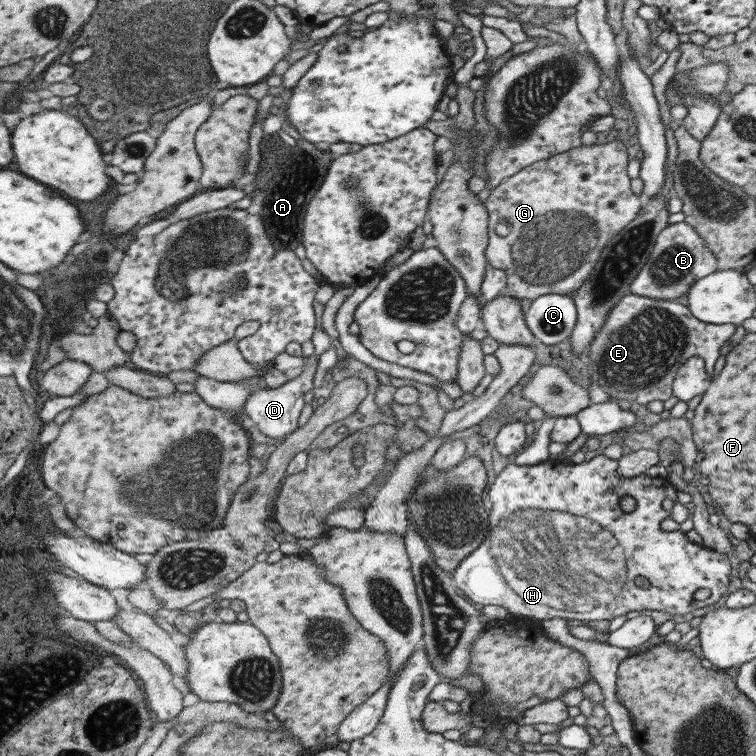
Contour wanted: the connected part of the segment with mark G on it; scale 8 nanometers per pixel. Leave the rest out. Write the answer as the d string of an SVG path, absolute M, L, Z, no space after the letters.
M620 141L606 142L601 145L579 145L565 152L550 156L545 160L535 161L533 164L519 169L511 176L500 180L490 190L490 195L485 200L484 207L488 214L487 232L488 243L484 250L485 260L493 268L506 272L505 294L517 300L527 299L533 301L535 298L545 294L574 295L583 285L588 274L592 271L595 261L599 258L600 250L613 238L627 223L630 223L638 213L642 205L642 197L634 194L629 189L629 177L626 173L627 153L625 146Z

